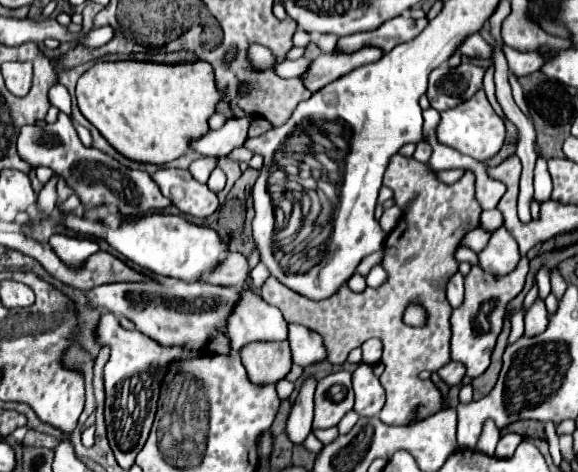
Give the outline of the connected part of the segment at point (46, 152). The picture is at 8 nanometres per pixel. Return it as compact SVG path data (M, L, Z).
M64 113L58 115L56 123L38 121L38 125L24 125L18 135L18 155L30 165L40 163L64 177L82 203L90 207L116 203L124 217L138 217L150 211L162 211L170 205L170 199L160 193L158 185L154 185L148 173L126 169L116 159L110 159L110 155L92 147L84 147L76 135L72 119Z

